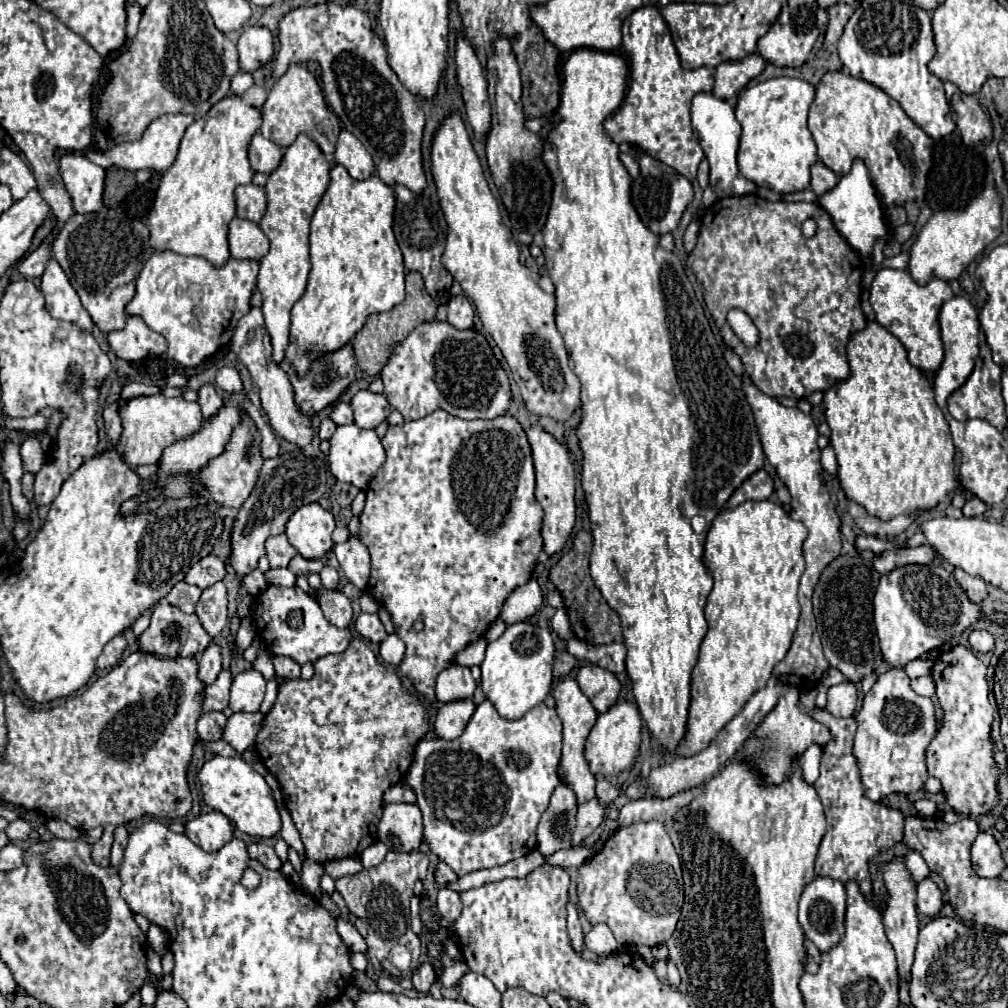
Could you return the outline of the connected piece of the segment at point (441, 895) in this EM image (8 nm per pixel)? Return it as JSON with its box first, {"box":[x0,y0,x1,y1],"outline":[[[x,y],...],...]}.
{"box":[438,887,462,925],"outline":[[[440,887],[438,891],[438,913],[452,925],[454,919],[458,919],[462,911],[462,903],[456,891],[448,889],[448,887]]]}

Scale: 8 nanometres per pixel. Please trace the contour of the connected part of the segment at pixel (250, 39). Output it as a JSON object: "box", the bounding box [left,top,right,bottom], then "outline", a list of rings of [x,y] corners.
{"box":[236,25,274,73],"outline":[[[258,25],[246,27],[236,47],[238,47],[240,69],[250,73],[258,67],[264,67],[272,59],[272,53],[274,53],[272,33],[266,27],[258,27]]]}

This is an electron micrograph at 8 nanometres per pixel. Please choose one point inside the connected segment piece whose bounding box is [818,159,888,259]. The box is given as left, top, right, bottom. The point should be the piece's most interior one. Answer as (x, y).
(854, 203)

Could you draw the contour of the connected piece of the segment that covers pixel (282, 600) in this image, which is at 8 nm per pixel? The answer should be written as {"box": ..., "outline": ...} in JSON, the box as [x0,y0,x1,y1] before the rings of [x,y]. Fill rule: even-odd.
{"box":[254,585,352,665],"outline":[[[270,585],[256,601],[254,623],[256,623],[256,631],[264,639],[270,653],[292,657],[300,665],[308,661],[316,661],[324,655],[342,653],[352,637],[348,629],[338,629],[332,623],[328,623],[324,619],[318,601],[306,591],[302,591],[298,585],[294,587]]]}

